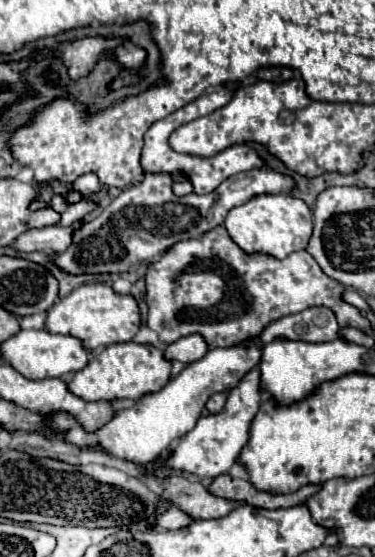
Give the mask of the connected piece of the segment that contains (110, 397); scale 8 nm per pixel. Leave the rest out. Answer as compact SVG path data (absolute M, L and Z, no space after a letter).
M134 341L114 343L92 355L88 365L74 373L68 381L70 393L84 401L116 401L116 399L140 399L146 393L160 391L170 379L170 361L164 359L162 349L152 345L140 345Z

